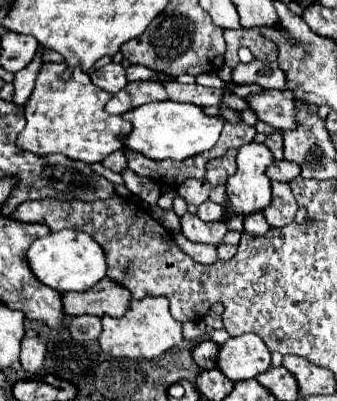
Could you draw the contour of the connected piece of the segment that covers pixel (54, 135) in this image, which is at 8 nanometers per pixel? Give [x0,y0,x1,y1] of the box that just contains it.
[16,63,130,163]

